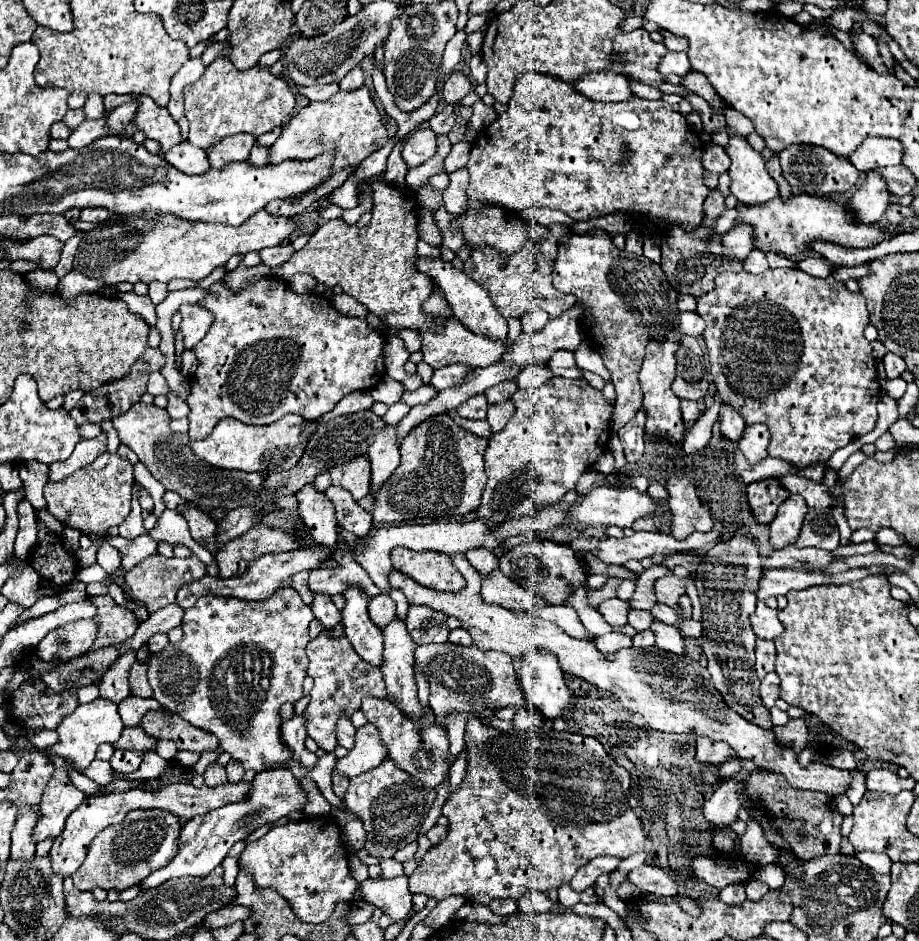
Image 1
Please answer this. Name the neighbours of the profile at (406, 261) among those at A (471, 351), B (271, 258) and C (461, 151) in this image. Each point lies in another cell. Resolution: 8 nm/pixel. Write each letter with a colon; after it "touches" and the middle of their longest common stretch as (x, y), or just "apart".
A: touches (434, 328)
B: touches (286, 262)
C: apart

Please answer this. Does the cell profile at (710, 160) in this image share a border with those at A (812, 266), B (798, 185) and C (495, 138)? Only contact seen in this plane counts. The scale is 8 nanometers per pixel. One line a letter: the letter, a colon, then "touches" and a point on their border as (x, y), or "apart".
A: apart
B: apart
C: touches (702, 157)

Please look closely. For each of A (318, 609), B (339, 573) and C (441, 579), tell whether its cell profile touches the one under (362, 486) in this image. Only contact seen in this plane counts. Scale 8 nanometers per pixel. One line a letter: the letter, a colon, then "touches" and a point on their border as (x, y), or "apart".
A: apart
B: apart
C: apart

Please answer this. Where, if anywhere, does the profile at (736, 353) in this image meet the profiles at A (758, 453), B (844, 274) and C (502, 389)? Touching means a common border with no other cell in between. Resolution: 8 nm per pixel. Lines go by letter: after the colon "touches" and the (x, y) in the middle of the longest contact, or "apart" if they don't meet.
A: touches (768, 431)
B: touches (837, 279)
C: apart

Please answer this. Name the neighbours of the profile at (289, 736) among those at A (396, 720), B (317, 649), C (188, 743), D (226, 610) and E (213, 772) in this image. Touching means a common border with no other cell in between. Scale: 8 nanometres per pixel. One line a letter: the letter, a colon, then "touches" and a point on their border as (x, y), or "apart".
A: apart
B: touches (305, 725)
C: apart
D: touches (282, 740)
E: apart

